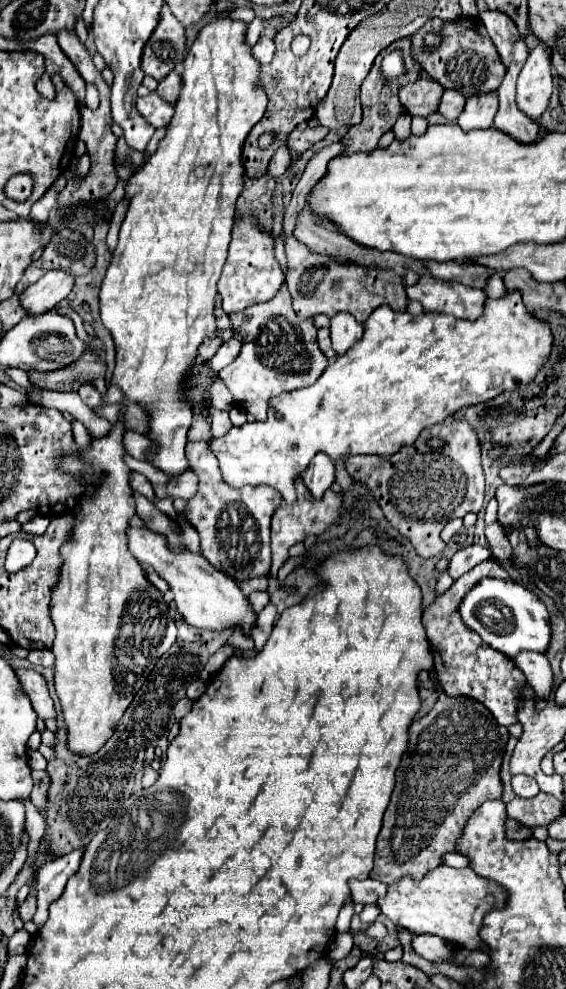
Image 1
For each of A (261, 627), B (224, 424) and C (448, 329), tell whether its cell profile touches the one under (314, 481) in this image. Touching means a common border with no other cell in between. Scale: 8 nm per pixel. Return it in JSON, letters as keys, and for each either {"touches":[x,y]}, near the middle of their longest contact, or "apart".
{"A":"apart","B":"apart","C":{"touches":[313,457]}}

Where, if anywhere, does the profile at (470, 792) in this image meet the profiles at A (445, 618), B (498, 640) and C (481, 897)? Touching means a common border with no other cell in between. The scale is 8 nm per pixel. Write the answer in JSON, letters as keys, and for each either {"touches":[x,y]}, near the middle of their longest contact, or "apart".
{"A":{"touches":[477,701]},"B":"apart","C":{"touches":[414,877]}}

